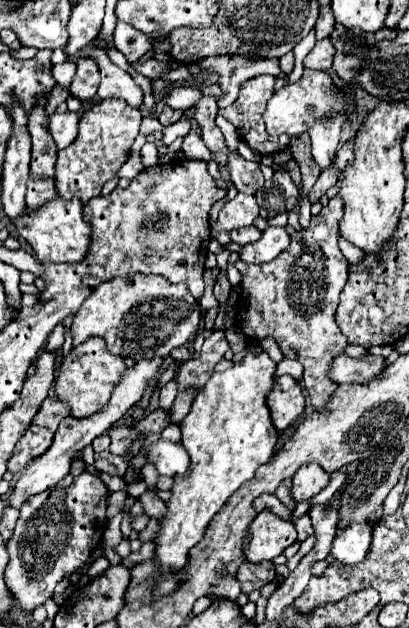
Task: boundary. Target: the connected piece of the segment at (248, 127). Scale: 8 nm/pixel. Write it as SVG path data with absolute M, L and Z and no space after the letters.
M256 76L248 82L242 84L240 88L240 94L236 98L234 104L226 106L226 108L220 108L218 114L222 114L228 122L232 122L238 130L238 136L240 140L244 140L254 152L258 152L260 156L268 156L268 154L274 154L282 148L286 148L290 144L290 138L272 138L266 128L264 128L264 108L266 108L266 102L270 100L270 96L274 94L274 76Z

